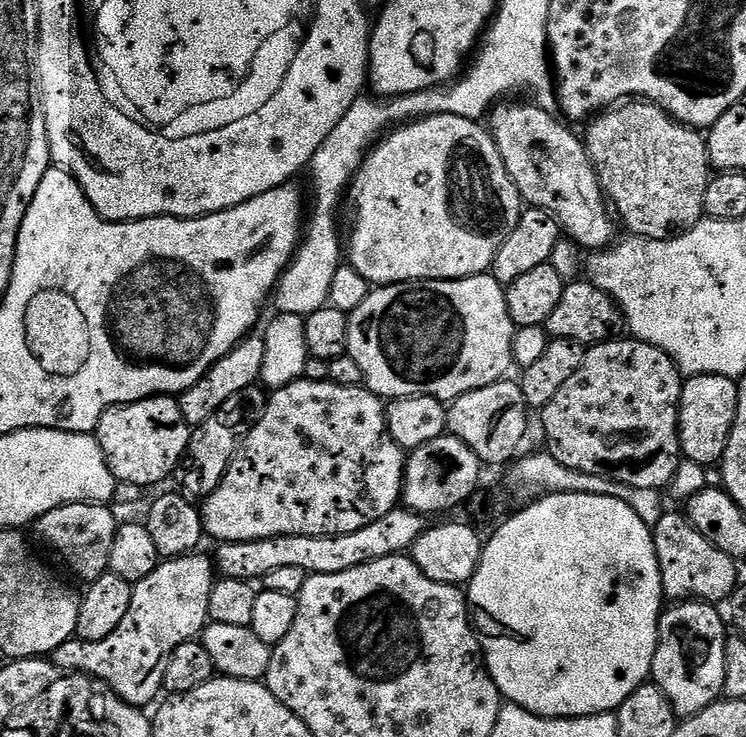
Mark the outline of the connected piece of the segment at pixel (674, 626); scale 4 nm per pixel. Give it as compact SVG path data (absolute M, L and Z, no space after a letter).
M690 600L673 603L671 607L660 618L650 680L666 694L677 717L687 718L706 710L706 706L724 696L726 646L730 632L721 609L715 604Z

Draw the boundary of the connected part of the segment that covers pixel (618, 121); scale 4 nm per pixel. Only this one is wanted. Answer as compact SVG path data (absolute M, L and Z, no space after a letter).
M639 98L599 113L588 126L588 156L596 168L607 203L614 209L619 223L629 228L627 231L631 235L644 236L647 240L668 240L681 232L689 232L701 220L710 165L708 141L697 129L680 123L658 105Z

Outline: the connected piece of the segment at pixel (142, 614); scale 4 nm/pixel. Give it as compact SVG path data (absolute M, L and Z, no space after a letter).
M201 554L161 559L152 574L132 585L132 601L126 618L110 638L90 642L73 638L58 646L55 667L65 673L83 672L109 684L125 702L143 709L164 687L170 654L182 642L197 639L208 627L214 564Z

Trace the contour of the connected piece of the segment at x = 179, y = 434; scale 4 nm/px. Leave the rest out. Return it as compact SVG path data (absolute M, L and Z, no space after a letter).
M152 396L149 400L139 400L137 404L108 408L94 435L116 481L148 490L151 484L162 483L176 467L176 471L181 467L194 432L182 414L179 399Z

